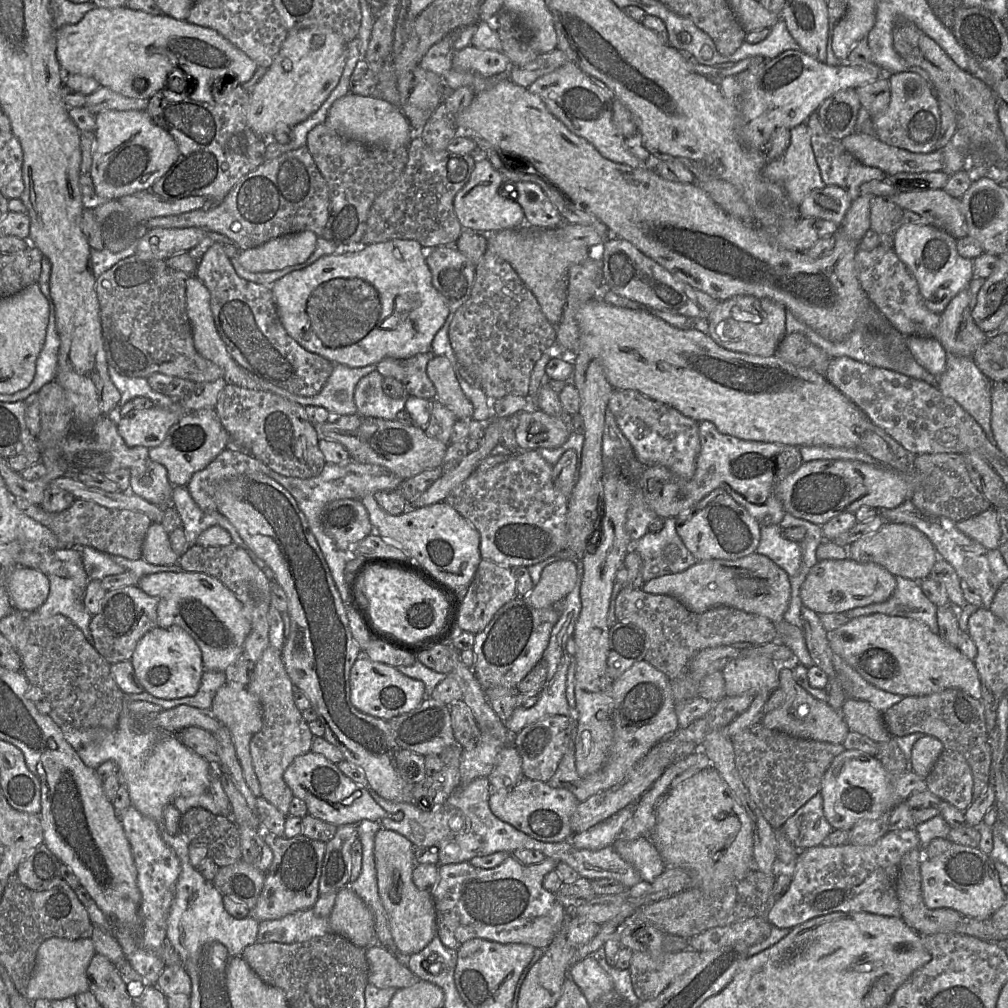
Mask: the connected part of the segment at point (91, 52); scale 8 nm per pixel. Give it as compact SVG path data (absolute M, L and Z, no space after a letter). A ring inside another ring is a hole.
M127 7L95 8L77 24L58 28L55 40L56 57L65 75L92 77L100 86L130 98L150 99L175 73L179 84L182 80L187 84L193 100L211 104L219 89L245 84L258 69L252 59L213 29ZM137 78L144 79L146 85L138 81L135 86ZM221 81L229 85L220 85Z

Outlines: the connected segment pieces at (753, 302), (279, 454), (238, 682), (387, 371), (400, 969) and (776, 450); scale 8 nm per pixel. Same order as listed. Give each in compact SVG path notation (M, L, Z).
M739 295L719 301L708 317L709 336L721 347L762 357L773 356L786 334L786 308L768 298Z
M226 385L215 406L222 426L235 448L240 448L271 470L287 477L313 478L321 473L325 458L319 448L320 435L308 420L305 407L277 394Z
M234 542L227 546L193 545L179 557L178 564L183 571L199 572L220 580L241 602L244 615L250 623L241 655L224 671L226 683L235 688L246 688L250 682L255 665L264 650L270 646L268 639L268 611L271 606L269 583L263 571L253 562L249 555Z
M429 351L409 358L386 358L376 364L376 371L402 382L408 395L432 400L436 397L436 389L426 369L433 356Z
M377 944L366 949L368 962L368 983L378 988L406 988L421 979L414 975L407 965L387 948Z
M709 421L698 425L700 452L692 478L683 479L662 465L645 467L638 480L645 502L660 518L675 518L715 489L724 489L761 526L779 525L786 511L775 493L776 485L795 472L803 460L796 446L746 441L723 434Z

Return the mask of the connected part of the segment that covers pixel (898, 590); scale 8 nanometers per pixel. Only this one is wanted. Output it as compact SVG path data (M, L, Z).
M899 576L895 579L895 591L888 600L847 611L849 620L871 614L906 617L926 624L932 632L939 634L938 607L926 597L919 582Z

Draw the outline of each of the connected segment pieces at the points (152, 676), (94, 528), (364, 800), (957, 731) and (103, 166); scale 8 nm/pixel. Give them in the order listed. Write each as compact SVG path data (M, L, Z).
M176 625L148 631L137 643L130 661L144 690L165 700L195 695L205 671L200 648L184 629Z
M19 497L15 498L15 505L22 513L50 529L58 539L59 549L79 549L90 546L129 560L142 558L145 536L152 524L150 518L143 513L107 508L84 499L76 499L68 509L59 513L46 512L40 505L32 504Z
M309 751L297 756L284 771L283 778L292 794L306 803L308 814L336 826L358 824L363 819L380 822L386 816L367 787L345 776L323 755Z
M948 688L928 695L904 697L883 712L882 719L892 737L922 733L940 740L945 749L961 753L972 770L974 799L987 789L992 750L988 742L985 711L981 700L959 689Z
M145 110L100 111L96 114L95 140L89 175L100 201L118 200L151 189L179 156L174 138L156 125Z

